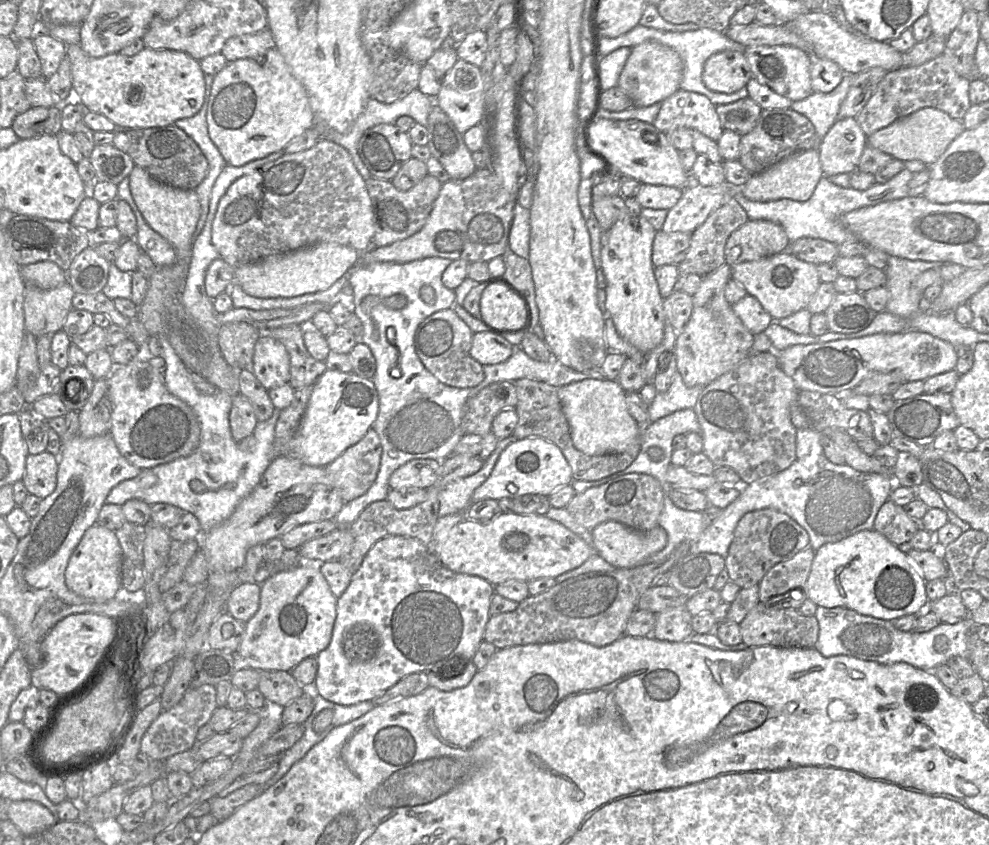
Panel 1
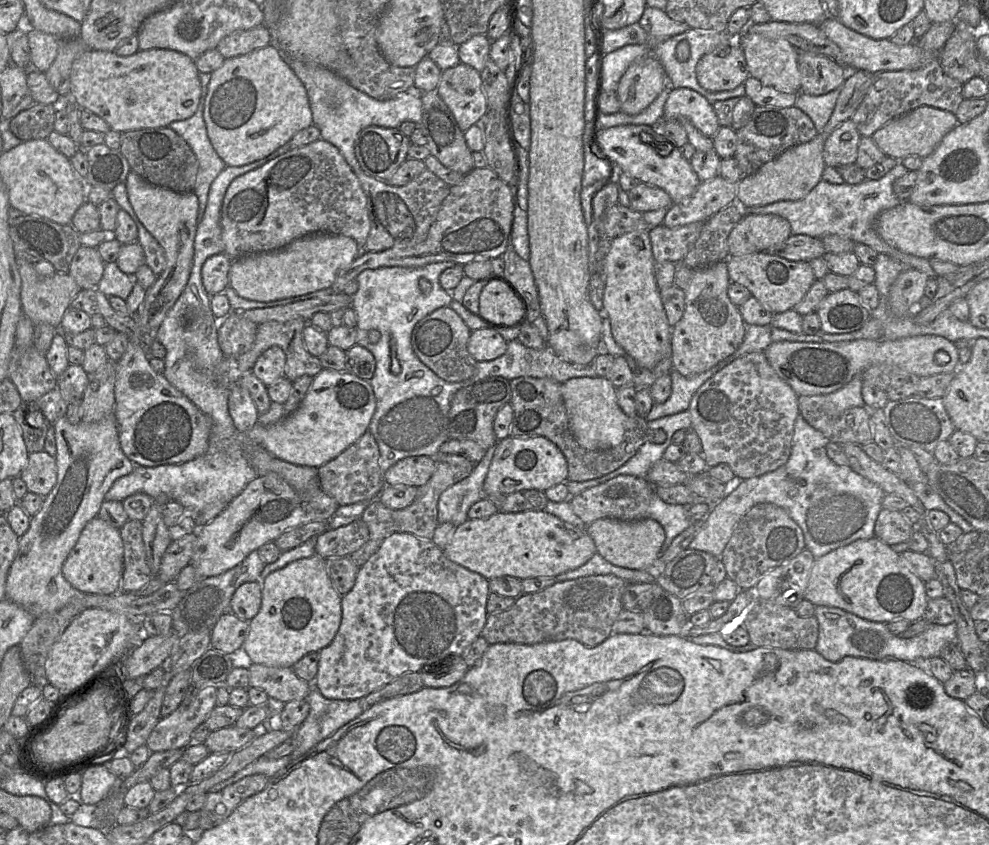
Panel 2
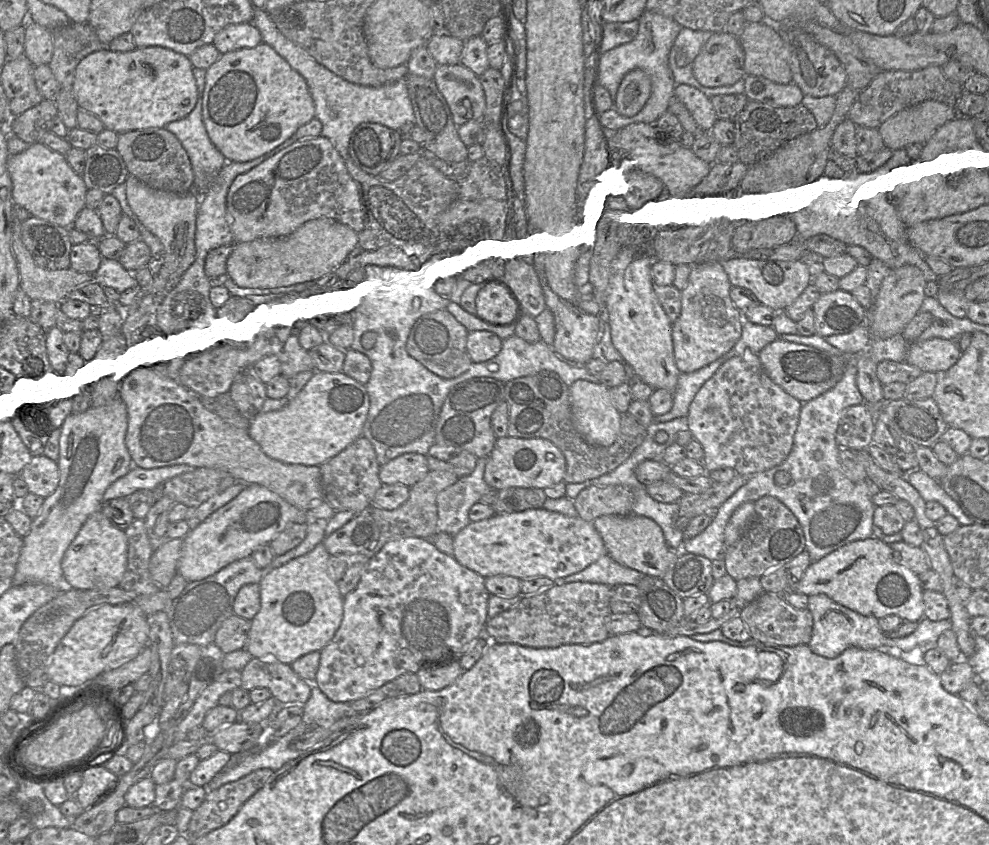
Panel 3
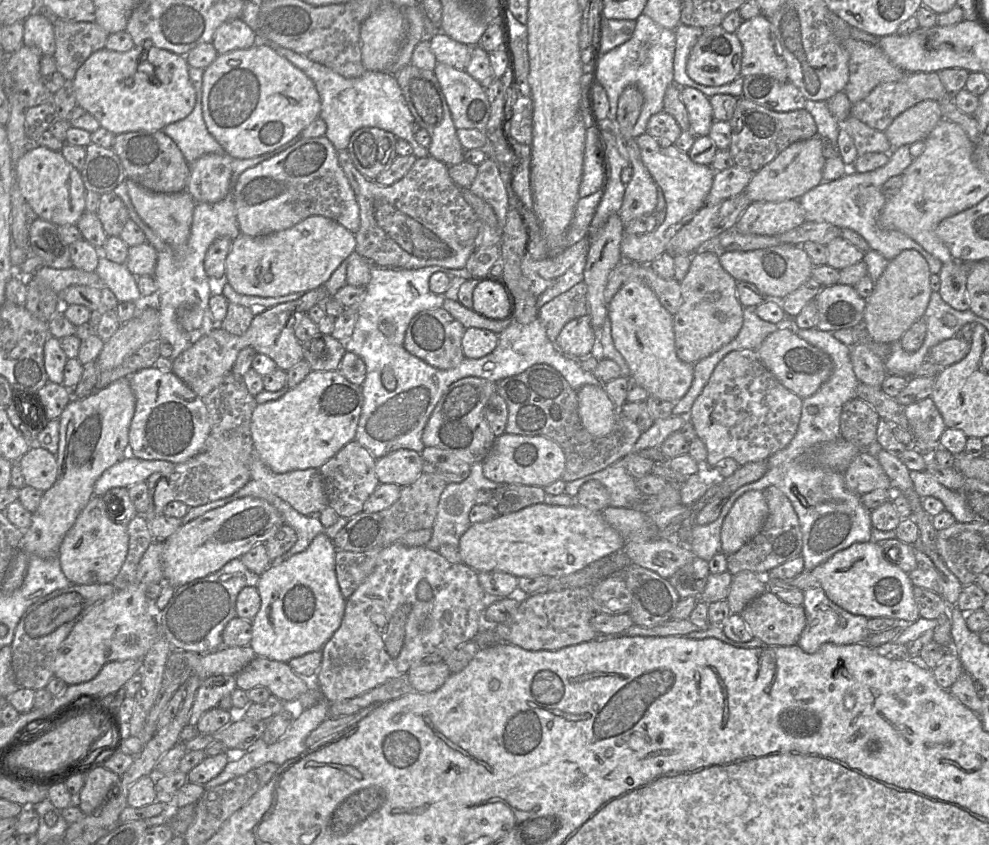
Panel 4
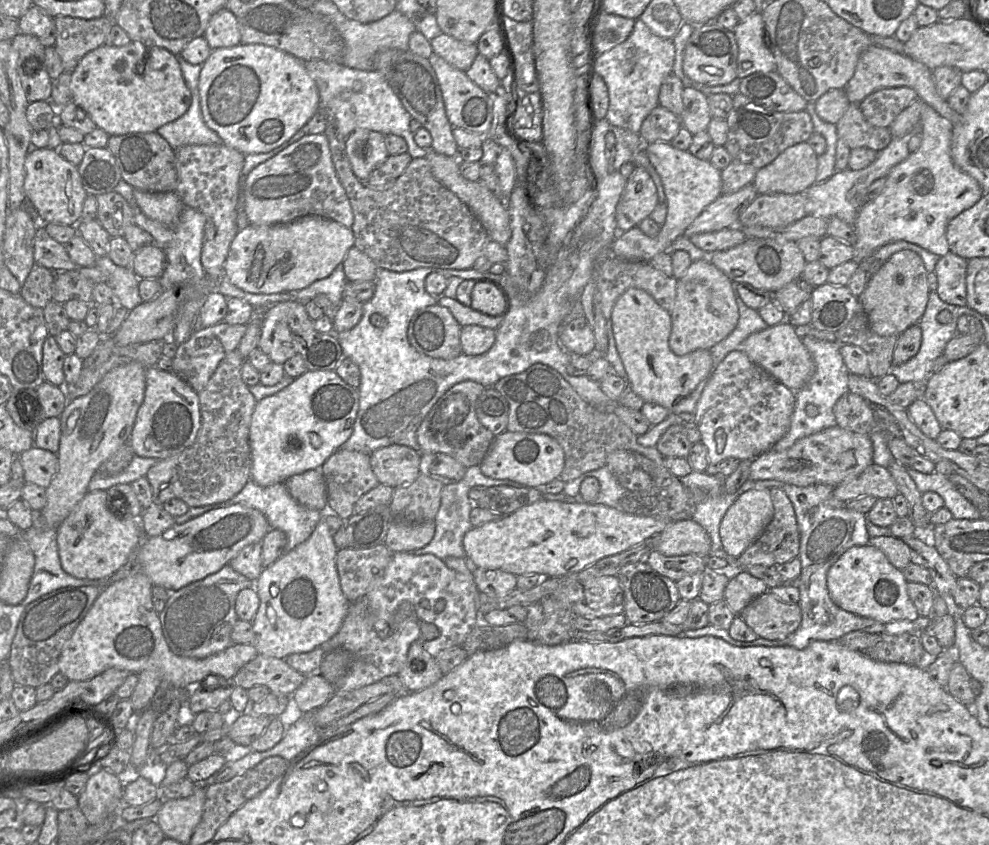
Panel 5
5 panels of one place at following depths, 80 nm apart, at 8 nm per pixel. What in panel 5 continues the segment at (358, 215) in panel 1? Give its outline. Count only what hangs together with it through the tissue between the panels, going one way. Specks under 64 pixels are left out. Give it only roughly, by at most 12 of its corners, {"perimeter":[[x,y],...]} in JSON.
{"perimeter":[[325,133],[306,134],[243,182],[253,225],[306,215],[348,228],[352,207]]}

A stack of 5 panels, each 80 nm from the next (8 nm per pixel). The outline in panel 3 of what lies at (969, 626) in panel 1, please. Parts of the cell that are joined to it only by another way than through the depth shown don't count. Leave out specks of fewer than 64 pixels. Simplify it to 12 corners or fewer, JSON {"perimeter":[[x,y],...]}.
{"perimeter":[[824,594],[808,597],[809,648],[833,659],[848,648],[909,652],[935,644],[950,619],[922,618],[891,638],[879,619]]}

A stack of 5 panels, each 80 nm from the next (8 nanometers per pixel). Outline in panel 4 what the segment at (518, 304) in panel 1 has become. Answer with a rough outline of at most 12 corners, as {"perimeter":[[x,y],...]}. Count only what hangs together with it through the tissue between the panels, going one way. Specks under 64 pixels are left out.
{"perimeter":[[479,282],[473,310],[489,319],[504,319],[508,300],[503,288]]}

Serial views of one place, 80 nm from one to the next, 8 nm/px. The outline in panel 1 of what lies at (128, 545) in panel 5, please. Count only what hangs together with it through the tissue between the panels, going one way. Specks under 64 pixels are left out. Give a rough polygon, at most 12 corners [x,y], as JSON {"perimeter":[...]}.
{"perimeter":[[89,527],[65,569],[75,594],[122,593],[114,531]]}

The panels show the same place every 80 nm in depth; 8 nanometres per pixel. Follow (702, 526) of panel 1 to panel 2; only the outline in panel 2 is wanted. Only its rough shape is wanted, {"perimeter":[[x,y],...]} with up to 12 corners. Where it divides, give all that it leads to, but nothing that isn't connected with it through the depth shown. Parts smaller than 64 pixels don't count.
{"perimeter":[[656,493],[648,518],[665,531],[662,551],[693,523],[689,506]]}

